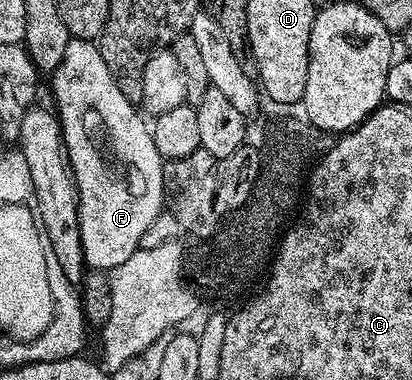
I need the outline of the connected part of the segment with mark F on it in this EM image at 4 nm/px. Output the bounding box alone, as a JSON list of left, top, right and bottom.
[51,38,165,272]

